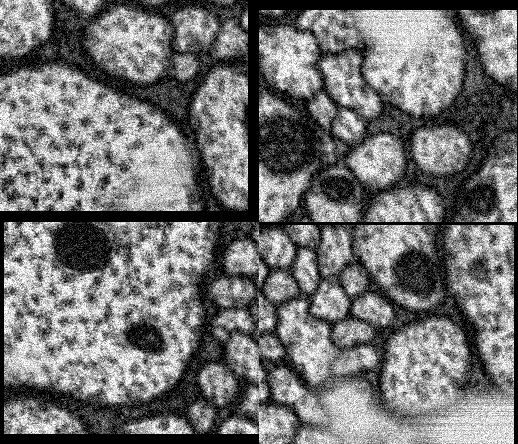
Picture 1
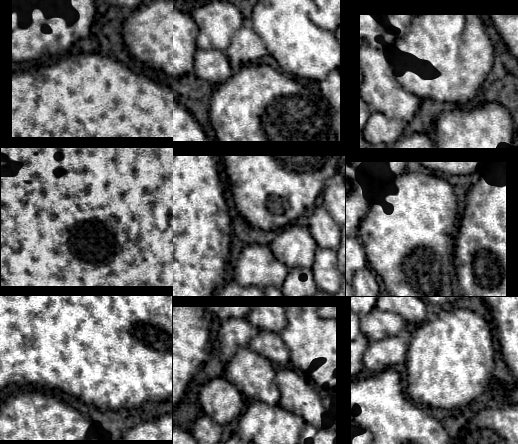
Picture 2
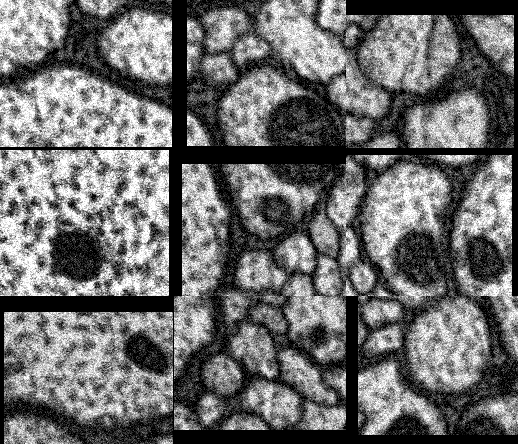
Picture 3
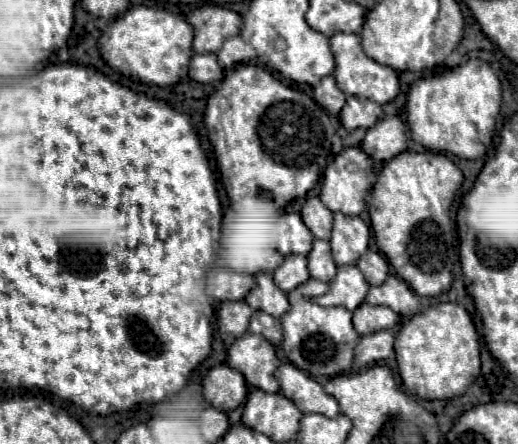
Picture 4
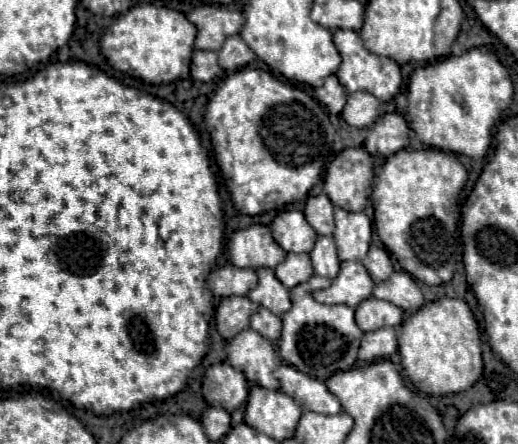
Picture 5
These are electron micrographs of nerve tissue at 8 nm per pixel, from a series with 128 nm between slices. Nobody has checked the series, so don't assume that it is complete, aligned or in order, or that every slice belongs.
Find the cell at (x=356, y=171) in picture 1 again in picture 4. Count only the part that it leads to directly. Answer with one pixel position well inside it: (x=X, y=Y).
(x=388, y=139)

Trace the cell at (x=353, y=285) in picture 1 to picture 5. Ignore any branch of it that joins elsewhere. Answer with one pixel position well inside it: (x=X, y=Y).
(x=378, y=263)

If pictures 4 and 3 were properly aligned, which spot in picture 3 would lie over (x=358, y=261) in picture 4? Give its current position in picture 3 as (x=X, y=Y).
(x=352, y=267)

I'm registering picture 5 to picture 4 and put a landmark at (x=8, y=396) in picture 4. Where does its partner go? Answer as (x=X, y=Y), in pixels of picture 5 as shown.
(x=8, y=396)

